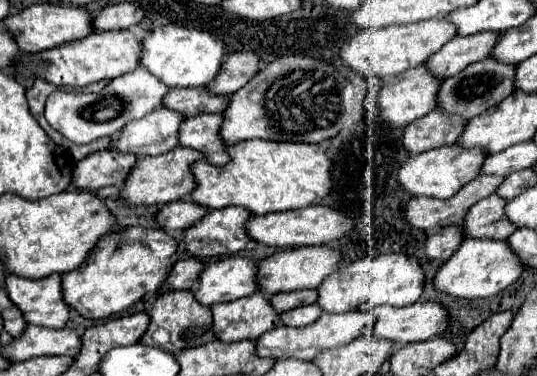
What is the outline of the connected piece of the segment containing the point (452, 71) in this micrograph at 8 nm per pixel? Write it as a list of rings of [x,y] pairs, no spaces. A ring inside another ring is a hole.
[[[478,33],[472,37],[454,37],[440,51],[428,57],[428,71],[436,77],[452,77],[464,69],[464,65],[482,61],[492,51],[498,33]]]

